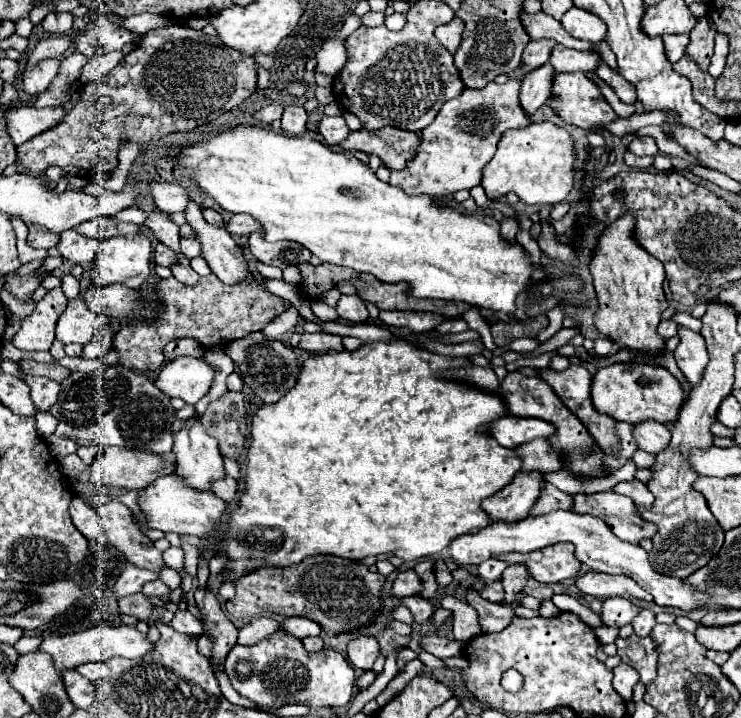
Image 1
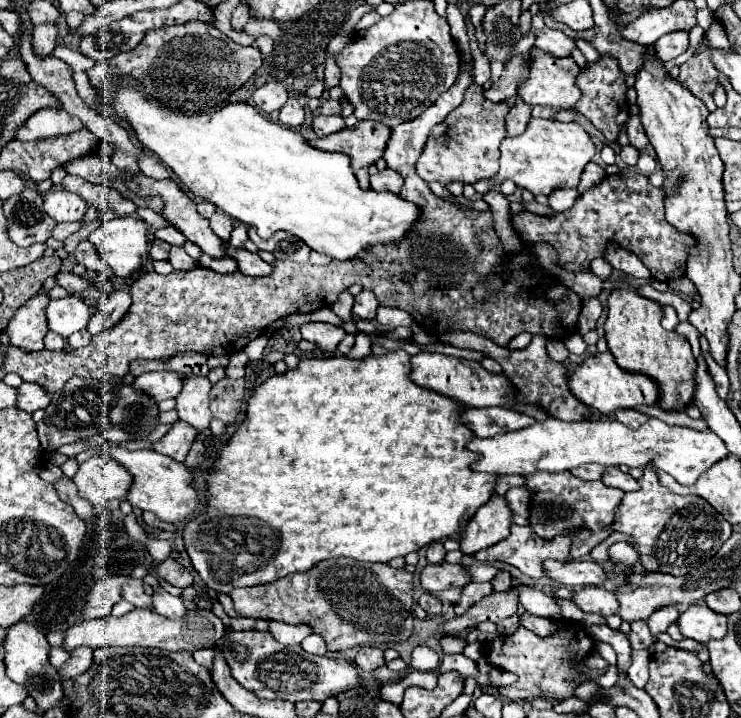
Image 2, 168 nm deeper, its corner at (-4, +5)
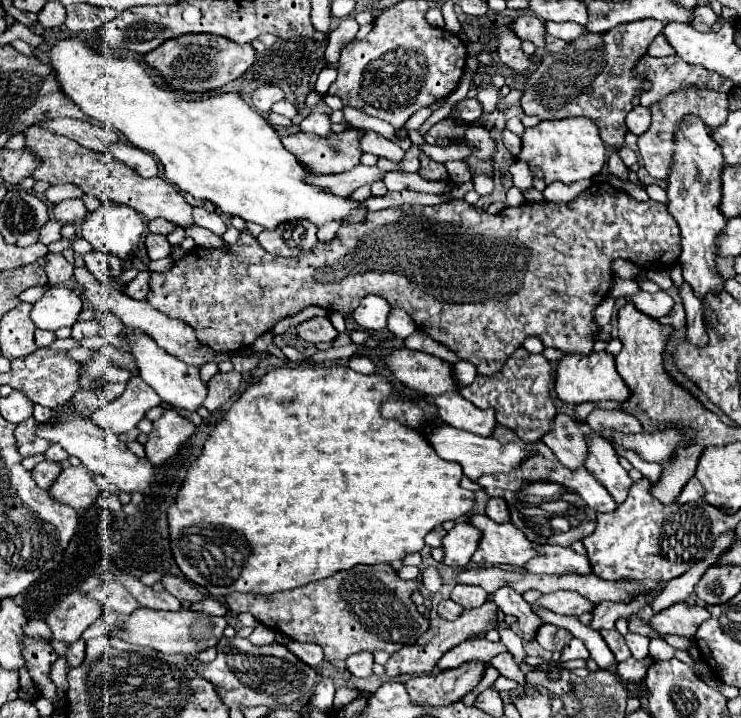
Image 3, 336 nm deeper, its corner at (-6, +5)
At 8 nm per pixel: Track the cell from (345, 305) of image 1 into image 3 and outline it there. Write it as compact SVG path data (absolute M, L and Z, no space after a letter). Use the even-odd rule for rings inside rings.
M366 295L360 301L360 305L354 309L352 317L360 327L368 331L382 331L386 327L388 311L390 311L390 305L386 303L386 299L378 295Z

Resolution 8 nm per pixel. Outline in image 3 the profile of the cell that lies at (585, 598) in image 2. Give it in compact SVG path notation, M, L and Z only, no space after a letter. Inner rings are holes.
M576 591L548 593L542 599L538 599L534 605L546 607L546 609L560 613L560 615L576 615L576 617L580 617L582 613L592 613L596 607L594 603L590 603L590 599L586 599L584 595L578 595Z

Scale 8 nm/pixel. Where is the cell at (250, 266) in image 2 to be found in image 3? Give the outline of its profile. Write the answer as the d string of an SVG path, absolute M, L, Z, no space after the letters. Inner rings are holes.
M198 225L188 227L188 229L186 229L186 235L192 237L198 247L228 247L228 243L226 243L222 237L214 235L212 231L206 231L206 229L198 227Z

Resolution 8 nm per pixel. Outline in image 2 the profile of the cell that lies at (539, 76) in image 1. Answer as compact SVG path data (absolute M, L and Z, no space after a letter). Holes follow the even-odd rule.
M520 101L512 111L508 111L508 115L506 115L506 137L514 137L514 135L520 135L524 131L524 127L530 119L530 111L532 111L532 107L528 107L526 103L520 103Z

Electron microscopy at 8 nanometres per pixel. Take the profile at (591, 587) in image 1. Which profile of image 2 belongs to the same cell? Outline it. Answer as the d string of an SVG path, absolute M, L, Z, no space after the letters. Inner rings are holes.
M546 559L544 561L544 573L552 581L566 585L566 587L586 587L586 585L602 585L606 579L606 573L602 567L594 561L556 561Z

